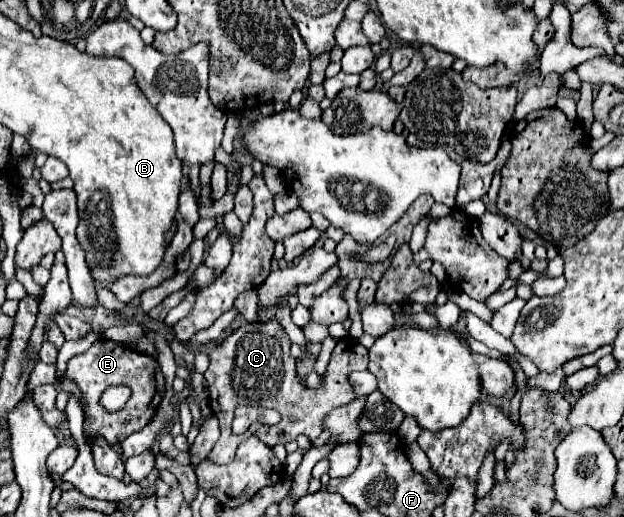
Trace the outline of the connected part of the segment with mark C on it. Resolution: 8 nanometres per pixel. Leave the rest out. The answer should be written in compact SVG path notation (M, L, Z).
M273 317L269 321L265 321L263 325L259 325L259 329L255 327L247 327L247 331L235 331L233 335L229 335L221 345L213 347L209 357L211 357L211 365L209 369L205 371L205 379L209 381L209 405L215 413L215 417L219 419L219 425L221 425L221 437L217 441L217 445L213 447L213 451L209 453L209 461L215 461L217 465L225 465L225 463L231 463L233 457L227 457L227 435L231 435L231 407L235 405L261 405L261 407L273 407L281 413L281 423L277 423L273 429L269 429L269 437L271 437L271 443L269 447L275 447L279 443L289 443L289 441L295 441L299 437L299 433L305 433L309 437L309 441L315 441L321 431L323 431L323 417L327 417L327 413L333 409L333 407L339 407L339 405L347 405L349 401L355 399L355 393L351 389L351 383L347 381L349 373L353 371L365 371L367 369L367 363L369 363L369 357L367 357L367 349L359 343L359 341L350 341L343 338L337 342L335 346L333 357L329 361L329 367L327 367L327 373L323 375L323 379L329 379L325 381L323 389L315 391L315 389L307 389L299 383L299 377L297 377L297 371L295 371L295 359L291 359L291 353L289 353L289 345L291 341L287 341L287 333L283 331L283 327L279 325L279 321Z

